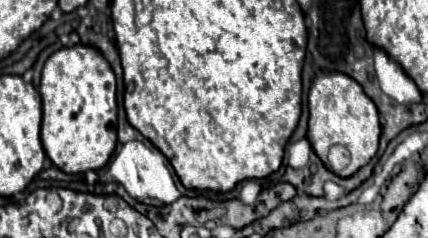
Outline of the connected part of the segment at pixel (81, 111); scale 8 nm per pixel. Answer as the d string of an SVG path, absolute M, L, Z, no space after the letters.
M90 45L54 51L42 69L42 147L64 173L84 173L108 163L116 147L116 77L108 59Z

